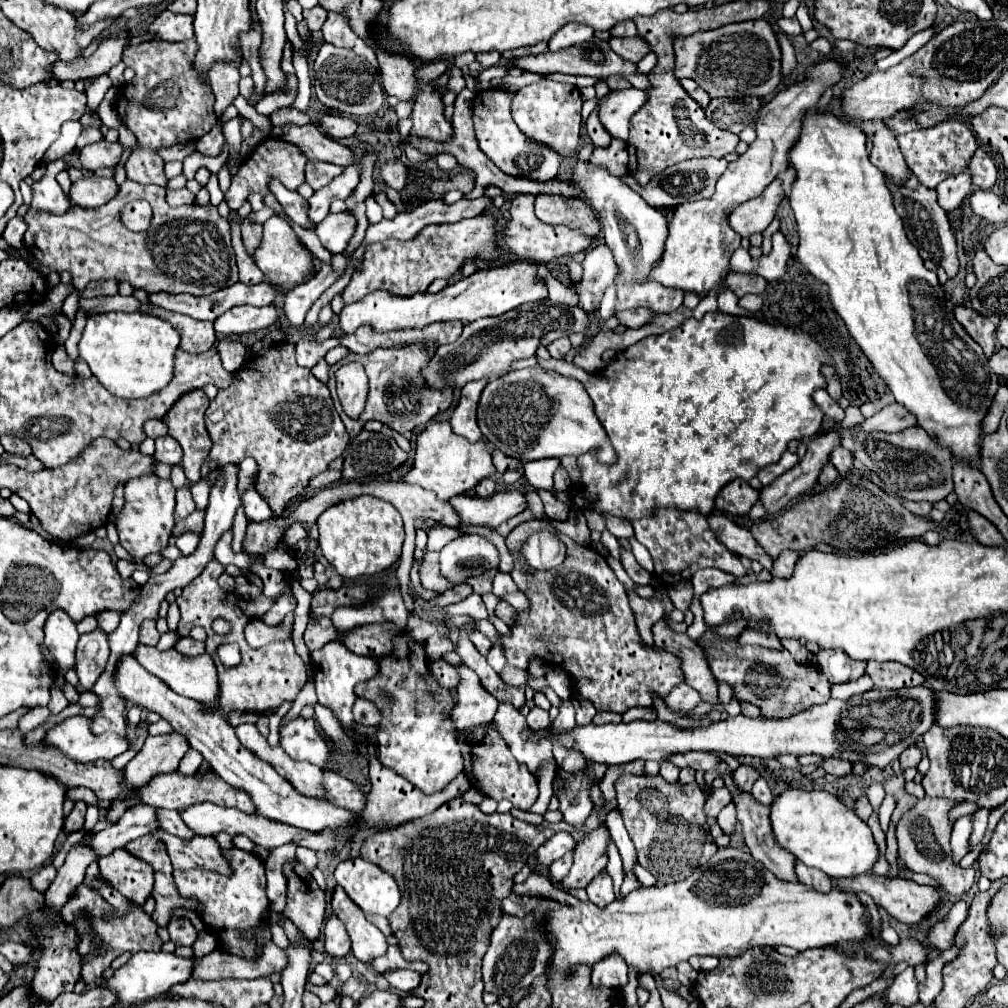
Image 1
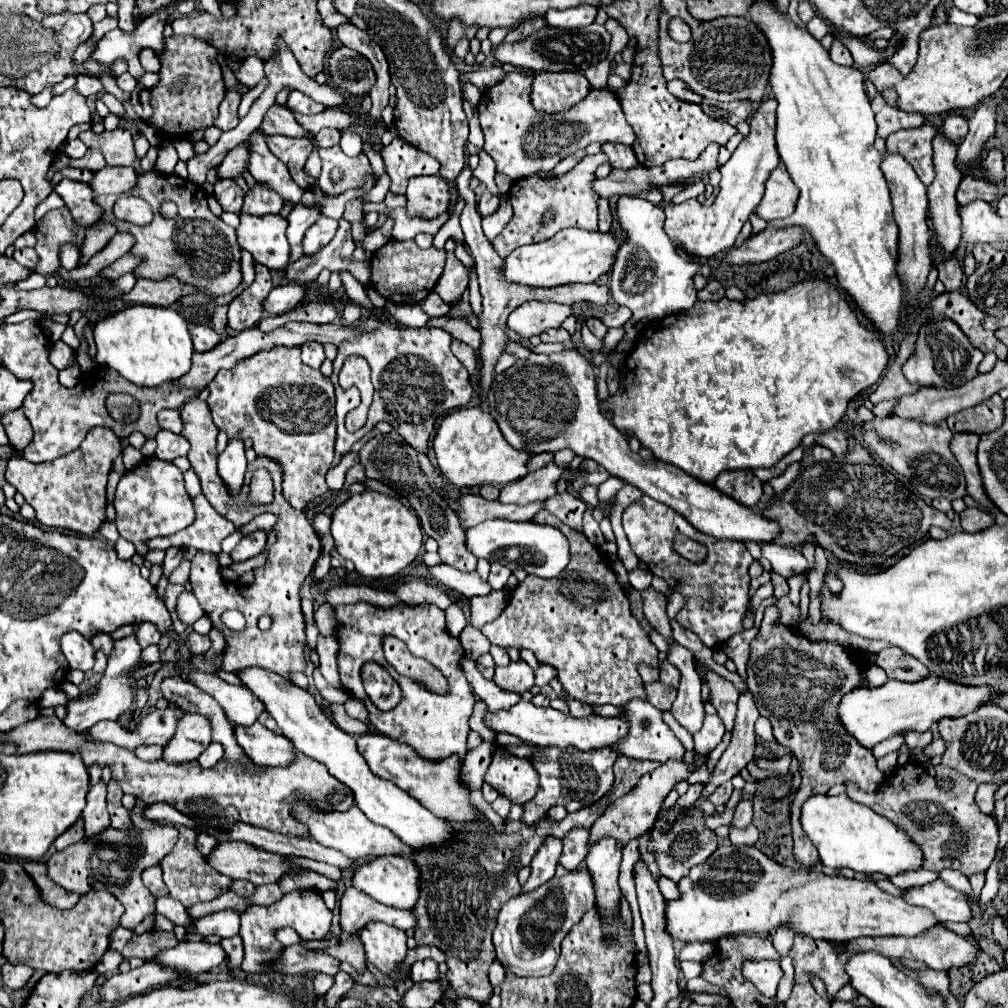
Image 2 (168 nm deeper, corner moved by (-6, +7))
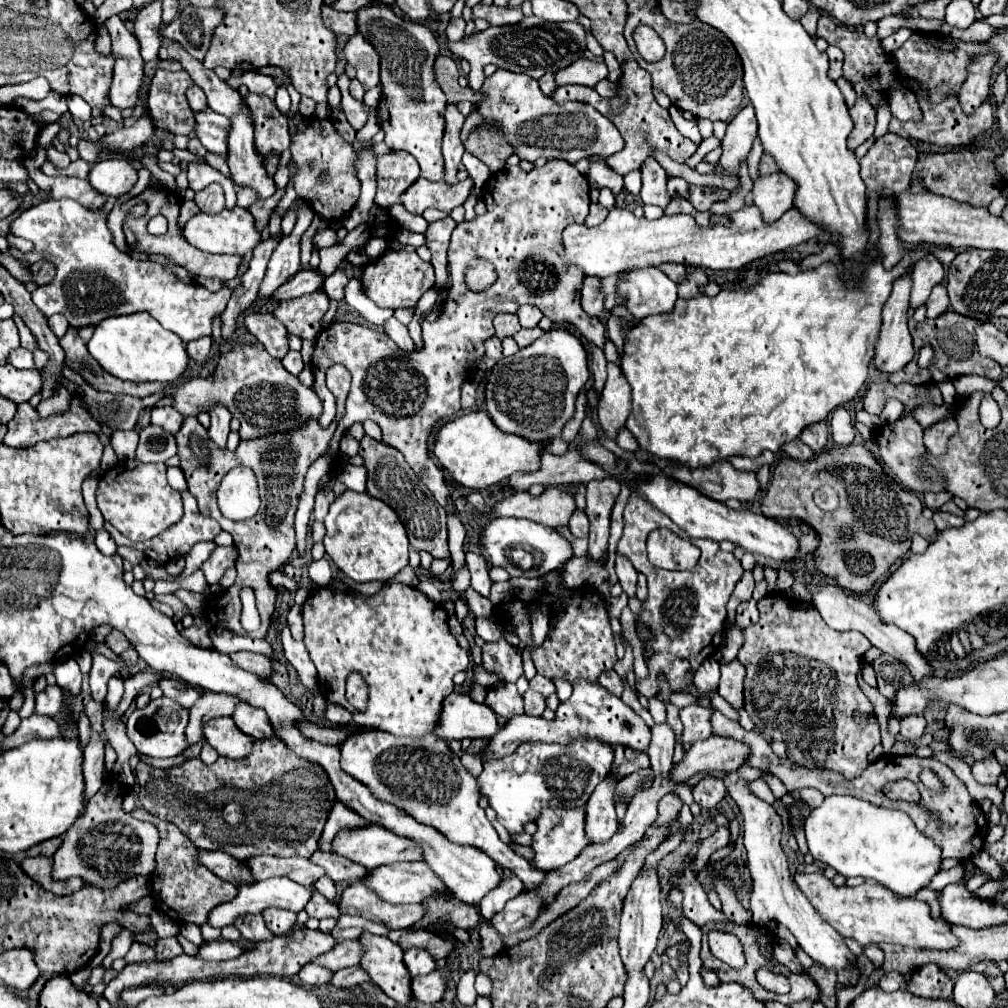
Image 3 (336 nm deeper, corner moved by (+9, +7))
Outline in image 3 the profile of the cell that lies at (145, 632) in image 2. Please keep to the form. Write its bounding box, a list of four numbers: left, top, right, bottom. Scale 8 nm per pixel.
[107,630,131,656]

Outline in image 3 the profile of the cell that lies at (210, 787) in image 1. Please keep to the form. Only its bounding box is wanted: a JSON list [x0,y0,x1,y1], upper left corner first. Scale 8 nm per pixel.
[135,738,335,860]

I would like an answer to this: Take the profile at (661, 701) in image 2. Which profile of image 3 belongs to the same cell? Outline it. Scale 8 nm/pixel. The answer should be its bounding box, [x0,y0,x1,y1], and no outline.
[599,672,625,696]

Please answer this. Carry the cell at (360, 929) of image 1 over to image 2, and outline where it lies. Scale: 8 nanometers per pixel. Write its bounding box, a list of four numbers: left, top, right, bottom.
[360,922,410,982]

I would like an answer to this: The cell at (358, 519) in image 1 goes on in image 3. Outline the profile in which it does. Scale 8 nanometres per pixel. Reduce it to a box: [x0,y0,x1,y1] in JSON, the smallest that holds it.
[325,490,409,582]

